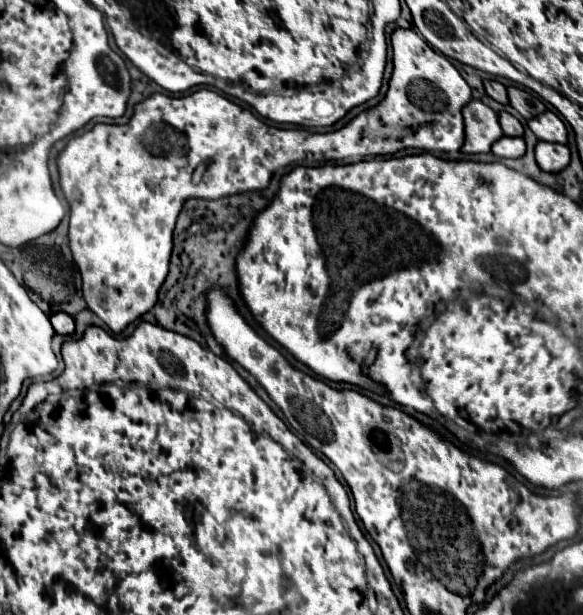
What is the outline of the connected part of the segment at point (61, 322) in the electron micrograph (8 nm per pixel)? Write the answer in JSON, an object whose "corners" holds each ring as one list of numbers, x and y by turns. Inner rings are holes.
{"corners":[[68,313,50,315,50,323,52,323,54,331,60,335,72,335,74,333,74,319]]}

